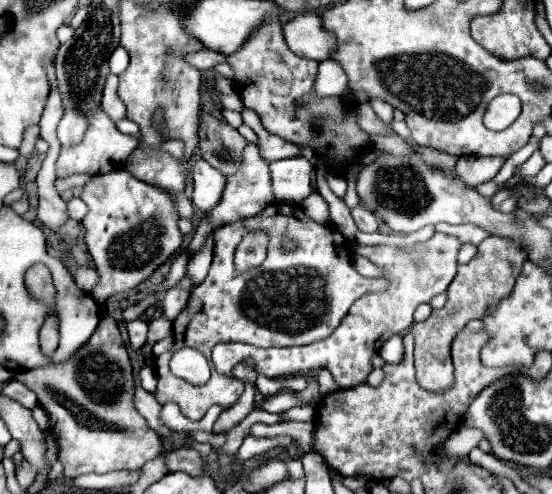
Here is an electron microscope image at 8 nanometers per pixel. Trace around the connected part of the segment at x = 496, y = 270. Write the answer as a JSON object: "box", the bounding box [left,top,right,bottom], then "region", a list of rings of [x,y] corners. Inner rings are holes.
{"box":[410,238,524,390],"region":[[[486,238],[478,244],[478,254],[468,262],[458,266],[458,274],[452,280],[448,288],[448,302],[440,310],[432,310],[430,318],[424,322],[414,322],[410,326],[410,332],[414,336],[414,366],[416,366],[416,380],[418,384],[428,390],[446,390],[446,386],[452,386],[452,358],[450,358],[450,346],[456,338],[456,334],[476,318],[482,318],[500,298],[506,298],[512,292],[514,280],[522,270],[524,254],[512,246],[512,242],[504,242],[504,238]]]}

